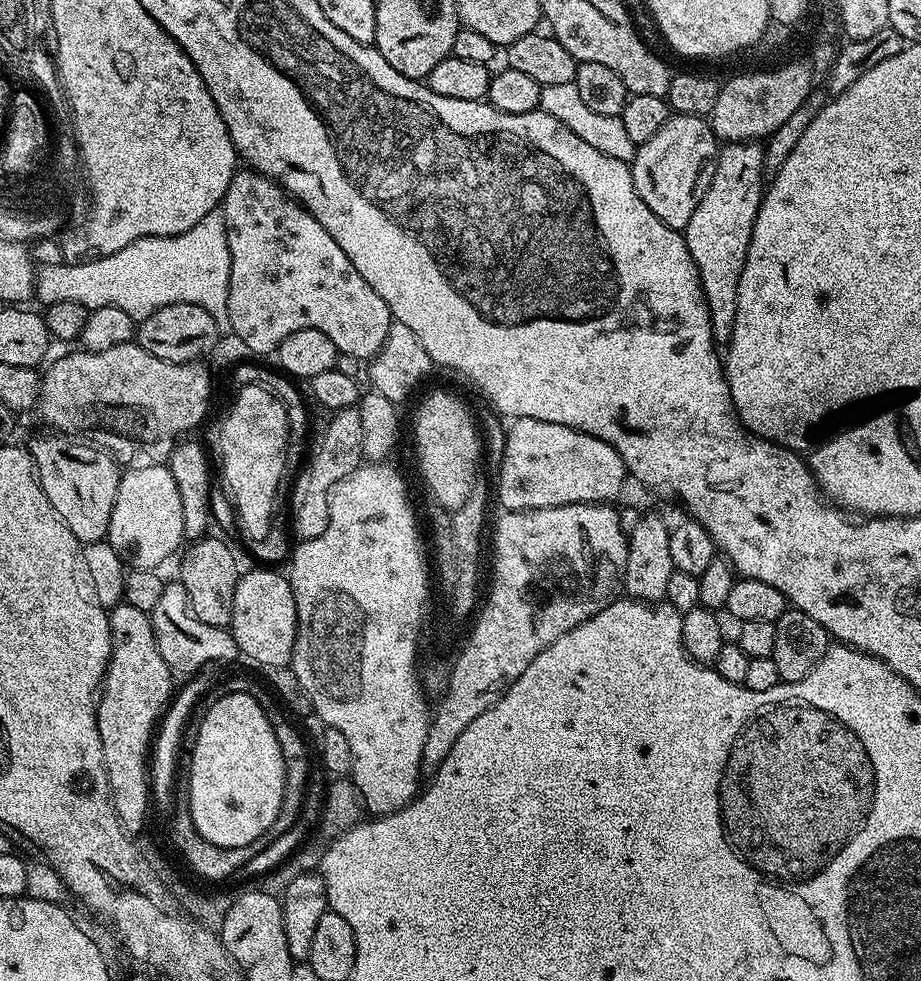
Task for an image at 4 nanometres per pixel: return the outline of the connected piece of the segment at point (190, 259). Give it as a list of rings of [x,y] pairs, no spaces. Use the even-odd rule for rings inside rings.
[[[217,210],[177,236],[143,236],[109,256],[41,264],[36,269],[34,296],[44,306],[54,302],[78,302],[90,310],[118,306],[137,322],[167,304],[193,304],[214,318],[217,333],[228,334],[232,330],[228,309],[231,265],[224,213]]]

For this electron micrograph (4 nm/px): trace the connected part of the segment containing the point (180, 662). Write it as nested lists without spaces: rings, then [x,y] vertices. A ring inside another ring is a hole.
[[[179,582],[165,583],[162,599],[150,615],[158,654],[166,658],[173,673],[196,674],[207,669],[207,664],[228,664],[240,656],[240,648],[234,642],[231,631],[200,621],[198,614],[194,614],[194,606],[190,606],[190,594],[186,594],[186,586]]]

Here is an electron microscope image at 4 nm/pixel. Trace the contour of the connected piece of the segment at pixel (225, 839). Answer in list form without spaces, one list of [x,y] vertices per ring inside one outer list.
[[[230,692],[207,711],[200,720],[198,742],[190,766],[190,814],[192,824],[206,842],[223,848],[253,844],[267,833],[278,817],[284,797],[284,752],[278,746],[268,712],[261,701],[246,692]]]

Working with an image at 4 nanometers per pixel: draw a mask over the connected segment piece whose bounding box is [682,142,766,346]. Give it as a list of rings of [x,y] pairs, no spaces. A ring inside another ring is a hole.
[[[728,142],[719,149],[716,157],[716,169],[712,175],[706,194],[698,202],[694,214],[690,214],[690,222],[684,227],[684,241],[690,250],[690,258],[694,258],[694,266],[698,266],[698,278],[702,282],[702,294],[710,310],[712,337],[717,345],[727,345],[730,334],[734,330],[734,314],[738,310],[738,278],[742,274],[742,266],[746,262],[746,250],[750,250],[750,234],[754,230],[754,218],[760,209],[760,199],[766,187],[766,169],[764,166],[764,150],[756,142]]]

